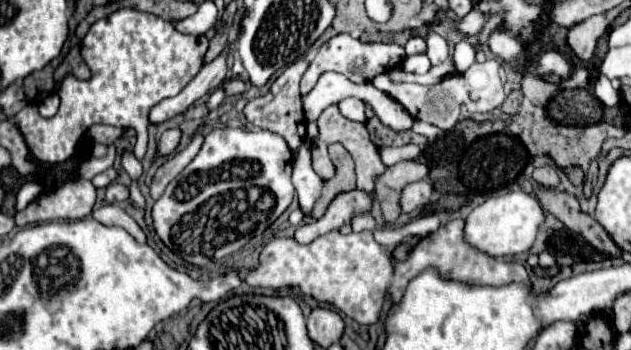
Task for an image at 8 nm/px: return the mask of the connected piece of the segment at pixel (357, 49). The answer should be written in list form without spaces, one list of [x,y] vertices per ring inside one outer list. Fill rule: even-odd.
[[[338,34],[338,36],[330,38],[330,40],[320,48],[318,56],[310,62],[308,70],[306,70],[304,76],[302,76],[300,92],[302,92],[302,94],[308,94],[308,92],[316,86],[320,74],[324,74],[324,72],[328,72],[328,70],[332,70],[332,72],[342,72],[342,74],[346,74],[352,82],[362,84],[362,82],[372,80],[376,74],[382,74],[382,72],[388,72],[388,70],[400,66],[404,58],[406,58],[404,48],[398,46],[398,44],[392,44],[392,42],[390,42],[390,44],[372,44],[372,42],[362,42],[362,40],[358,40],[358,38],[350,36],[350,34]]]

